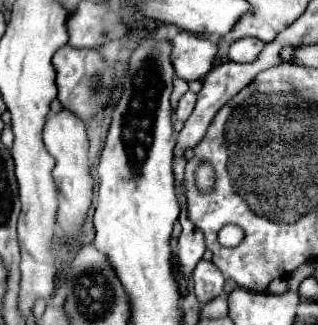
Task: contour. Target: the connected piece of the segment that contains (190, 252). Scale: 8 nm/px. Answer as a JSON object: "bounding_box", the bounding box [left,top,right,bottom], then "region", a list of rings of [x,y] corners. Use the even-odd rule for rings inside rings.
{"bounding_box":[175,204,205,274],"region":[[[187,204],[181,206],[179,222],[183,226],[183,232],[179,236],[179,250],[175,254],[175,262],[177,262],[179,272],[189,274],[195,268],[195,264],[201,260],[203,252],[205,252],[205,238],[203,238],[201,230],[197,230],[197,226],[193,226],[189,222]]]}

